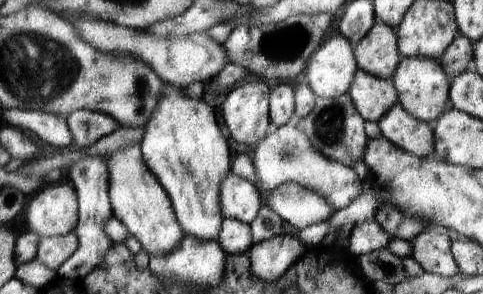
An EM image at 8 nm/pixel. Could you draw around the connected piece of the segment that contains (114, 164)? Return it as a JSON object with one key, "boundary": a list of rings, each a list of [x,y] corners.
{"boundary":[[[138,143],[113,151],[105,157],[108,167],[108,199],[116,216],[149,256],[170,253],[182,241],[185,233],[176,219],[171,201],[157,177],[148,169]]]}

